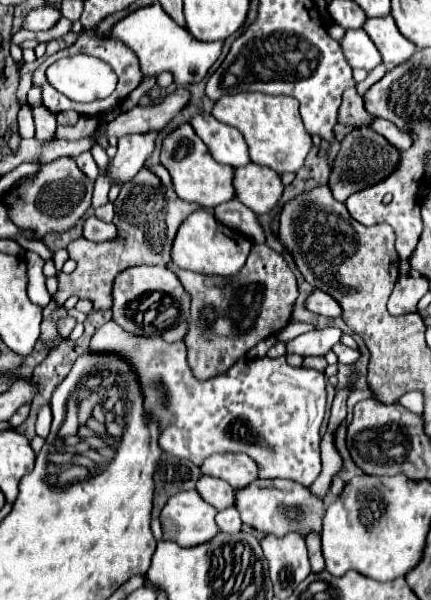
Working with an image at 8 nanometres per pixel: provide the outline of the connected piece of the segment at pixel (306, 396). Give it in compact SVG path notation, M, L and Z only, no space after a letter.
M112 322L104 324L92 336L90 350L122 354L134 366L144 388L146 412L152 418L160 418L160 448L164 452L186 458L196 466L218 452L244 452L260 466L260 478L288 478L304 486L310 486L318 478L322 468L320 426L326 414L326 382L306 380L308 374L300 372L300 368L290 372L292 368L288 366L286 356L238 360L226 372L208 380L198 380L186 360L184 342L164 344L164 340L140 340L140 336L128 336L128 332L122 332L120 326Z

